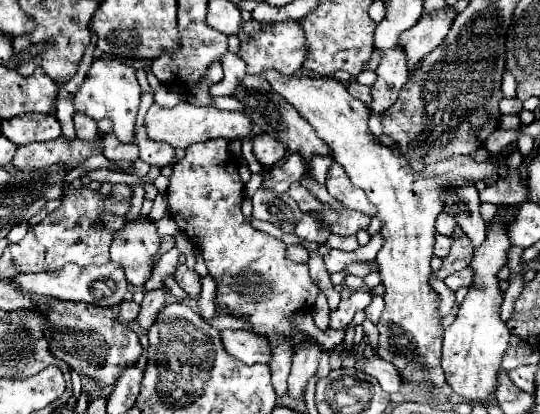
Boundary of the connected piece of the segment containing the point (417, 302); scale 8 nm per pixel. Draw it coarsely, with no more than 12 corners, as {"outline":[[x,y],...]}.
{"outline":[[262,78],[316,130],[384,222],[378,356],[444,388],[430,286],[438,190],[496,174],[414,172],[334,78]]}

